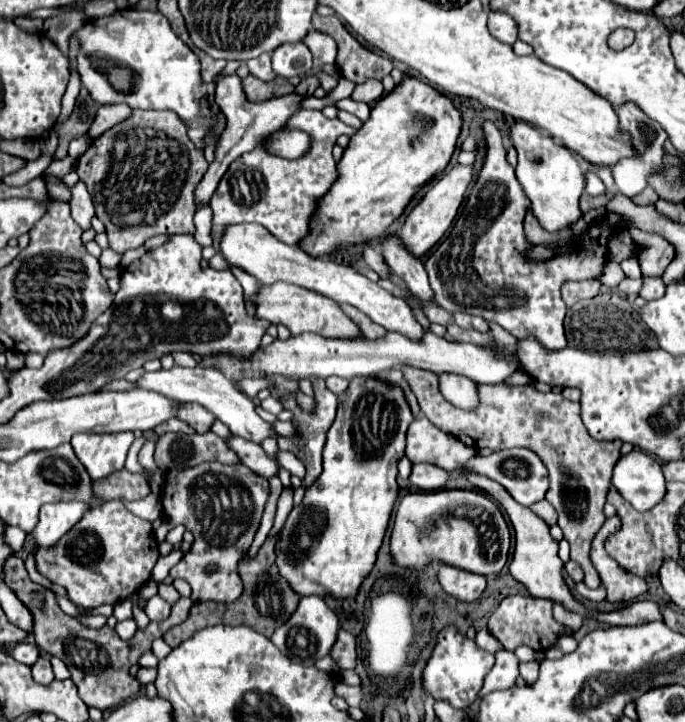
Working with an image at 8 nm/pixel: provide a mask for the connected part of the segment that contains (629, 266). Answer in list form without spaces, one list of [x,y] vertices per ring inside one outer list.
[[[629,257],[629,259],[621,261],[621,267],[623,267],[623,271],[625,271],[625,275],[627,275],[627,277],[631,277],[631,279],[641,279],[639,261],[637,261],[635,257]]]

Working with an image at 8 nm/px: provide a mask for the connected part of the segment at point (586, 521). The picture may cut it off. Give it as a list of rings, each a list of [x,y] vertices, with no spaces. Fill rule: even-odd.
[[[401,367],[401,373],[415,393],[425,417],[441,431],[449,431],[459,441],[475,449],[489,447],[493,451],[501,451],[511,447],[529,447],[543,459],[551,479],[545,499],[559,515],[559,527],[571,545],[571,559],[577,561],[585,573],[583,583],[589,589],[597,589],[601,581],[589,561],[589,549],[595,533],[605,521],[603,507],[607,503],[611,471],[621,455],[623,443],[599,443],[599,439],[591,439],[591,435],[587,435],[587,427],[583,427],[579,403],[563,399],[561,393],[541,393],[531,385],[479,385],[481,403],[475,413],[465,413],[443,399],[439,393],[439,377],[435,373],[419,371],[415,367]]]

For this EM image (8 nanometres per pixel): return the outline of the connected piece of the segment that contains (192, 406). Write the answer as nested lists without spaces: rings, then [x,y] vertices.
[[[181,403],[177,419],[191,425],[197,433],[205,433],[205,431],[211,429],[211,425],[215,421],[215,415],[211,415],[203,407],[199,407],[199,403]]]

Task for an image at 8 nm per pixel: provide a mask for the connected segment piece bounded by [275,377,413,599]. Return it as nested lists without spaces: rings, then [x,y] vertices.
[[[355,377],[351,379],[349,389],[339,395],[337,419],[327,431],[323,473],[311,487],[307,487],[301,505],[295,505],[291,509],[283,529],[277,535],[279,549],[275,545],[275,565],[279,567],[279,575],[283,575],[283,579],[291,583],[291,589],[301,597],[319,595],[333,599],[351,599],[357,595],[363,579],[371,573],[375,555],[387,531],[391,509],[397,501],[397,461],[405,455],[405,433],[411,421],[413,415],[401,389],[389,387],[383,381]]]

